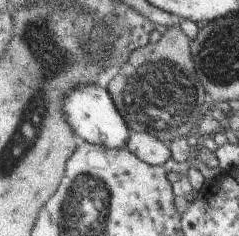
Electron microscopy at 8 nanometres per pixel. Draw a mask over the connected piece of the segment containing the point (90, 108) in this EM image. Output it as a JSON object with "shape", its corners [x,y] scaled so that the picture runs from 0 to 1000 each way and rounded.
{"shape":[[[406,356],[335,364],[272,415],[268,475],[335,597],[356,593],[485,636],[536,623],[536,597],[556,555],[510,492],[502,462],[490,462],[485,428],[452,373],[423,373]]]}

